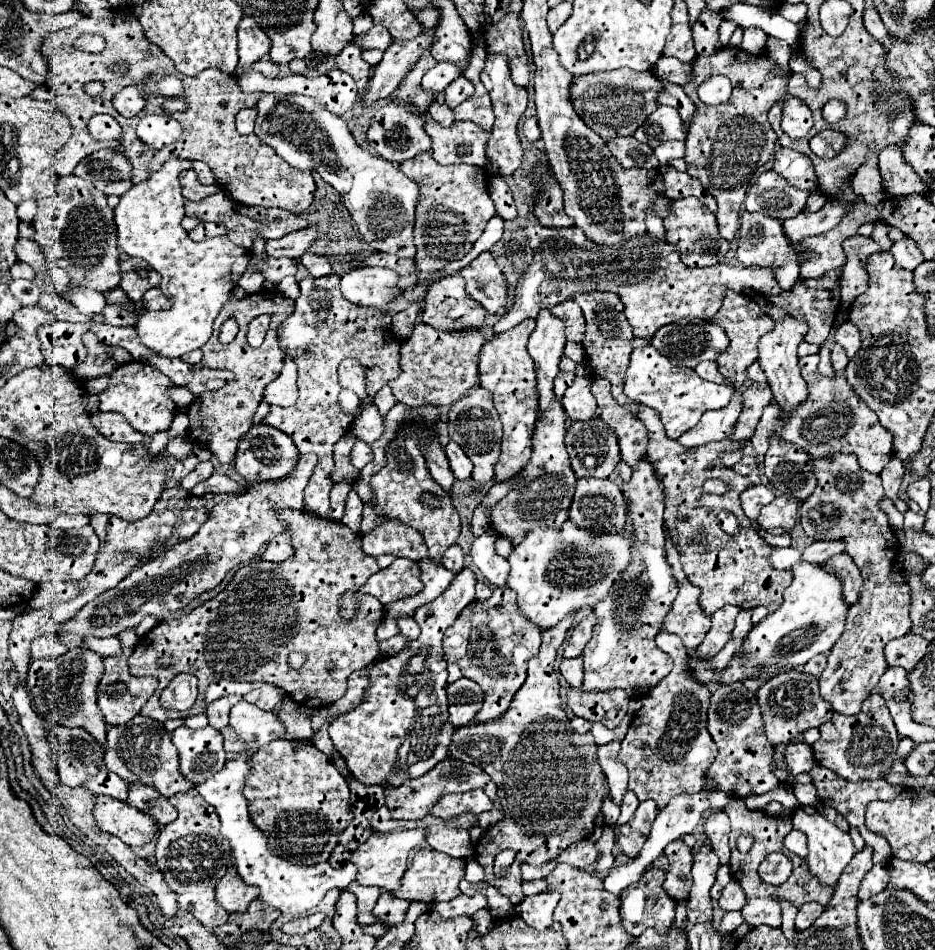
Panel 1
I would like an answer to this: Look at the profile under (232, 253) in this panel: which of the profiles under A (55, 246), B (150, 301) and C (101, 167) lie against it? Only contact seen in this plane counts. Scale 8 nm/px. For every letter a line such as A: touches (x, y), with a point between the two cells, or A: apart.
A: touches (116, 230)
B: touches (163, 293)
C: touches (127, 190)

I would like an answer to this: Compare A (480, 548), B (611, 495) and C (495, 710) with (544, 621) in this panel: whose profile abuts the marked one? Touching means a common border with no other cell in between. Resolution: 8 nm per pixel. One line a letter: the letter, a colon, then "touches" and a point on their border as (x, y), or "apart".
A: touches (509, 571)
B: touches (591, 529)
C: touches (520, 609)

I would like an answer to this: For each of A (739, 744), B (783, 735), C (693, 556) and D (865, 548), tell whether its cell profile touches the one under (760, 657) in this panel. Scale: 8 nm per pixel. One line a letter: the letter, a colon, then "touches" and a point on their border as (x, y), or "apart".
A: touches (727, 684)
B: touches (789, 669)
C: touches (782, 593)
D: touches (842, 632)

